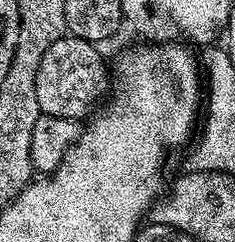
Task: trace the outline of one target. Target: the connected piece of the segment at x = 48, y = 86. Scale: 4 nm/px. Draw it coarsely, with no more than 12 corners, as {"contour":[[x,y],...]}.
{"contour":[[65,34],[42,54],[43,115],[83,121],[105,99],[108,68]]}

